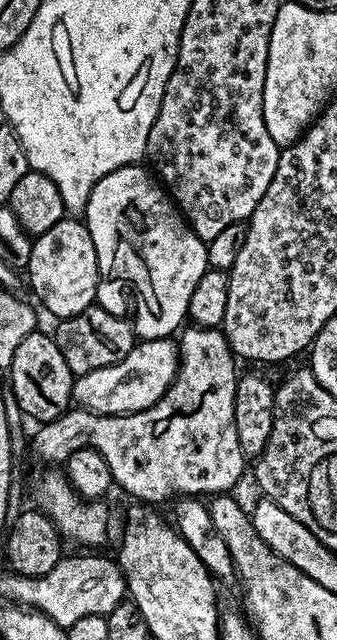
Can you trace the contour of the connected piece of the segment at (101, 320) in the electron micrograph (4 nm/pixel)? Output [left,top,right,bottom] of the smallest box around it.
[52,305,136,377]

